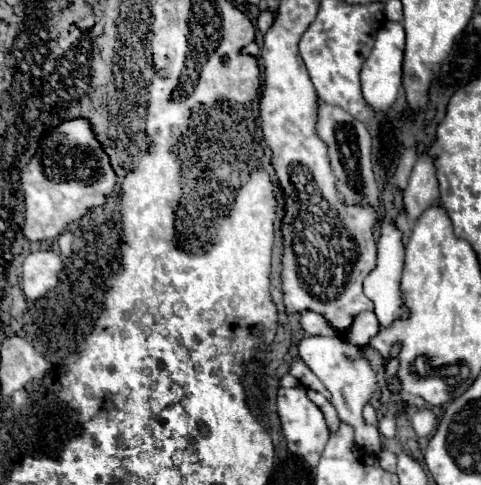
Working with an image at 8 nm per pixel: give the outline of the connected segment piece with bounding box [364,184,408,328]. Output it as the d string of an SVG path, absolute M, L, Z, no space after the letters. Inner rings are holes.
M386 186L384 190L384 208L386 208L386 216L382 220L382 226L380 226L380 238L378 238L378 262L376 262L376 268L366 276L364 280L364 294L374 302L374 312L378 316L378 322L382 328L390 326L396 318L400 316L406 316L408 310L402 306L402 298L400 298L400 276L402 276L402 266L404 266L404 246L400 242L400 232L398 228L394 226L394 216L396 216L396 210L392 208L392 194L394 194L394 186Z

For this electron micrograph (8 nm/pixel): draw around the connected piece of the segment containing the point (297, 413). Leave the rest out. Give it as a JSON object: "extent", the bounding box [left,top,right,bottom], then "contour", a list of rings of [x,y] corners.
{"extent":[278,388,330,466],"contour":[[[280,388],[278,390],[278,414],[282,420],[282,432],[286,436],[290,452],[304,458],[310,466],[316,466],[330,436],[320,408],[306,398],[304,388]]]}

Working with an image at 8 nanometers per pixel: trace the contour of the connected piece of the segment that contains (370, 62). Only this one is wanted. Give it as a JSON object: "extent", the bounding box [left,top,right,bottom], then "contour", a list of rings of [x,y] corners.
{"extent":[362,20,406,110],"contour":[[[388,20],[376,38],[376,44],[368,56],[368,60],[362,66],[362,94],[364,100],[374,108],[374,110],[388,110],[392,106],[392,102],[398,96],[398,90],[402,86],[402,62],[404,62],[404,42],[406,42],[406,34],[404,34],[404,26],[400,22],[392,22]]]}

